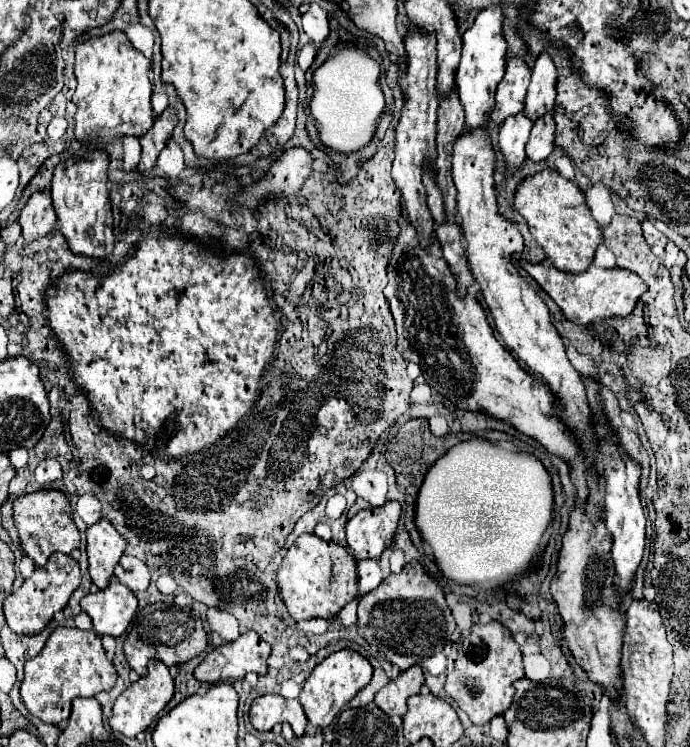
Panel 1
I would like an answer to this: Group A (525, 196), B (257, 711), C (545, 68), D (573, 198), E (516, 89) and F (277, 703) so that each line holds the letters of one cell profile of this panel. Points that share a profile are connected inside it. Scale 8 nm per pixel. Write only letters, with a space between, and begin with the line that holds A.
A D
B F
C
E

